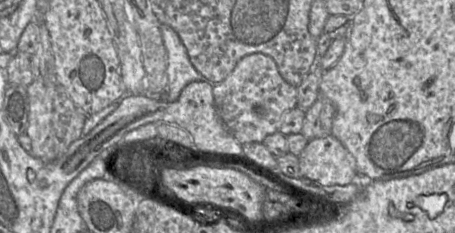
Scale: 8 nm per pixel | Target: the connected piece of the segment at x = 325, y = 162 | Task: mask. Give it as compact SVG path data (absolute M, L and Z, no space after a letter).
M332 135L310 139L298 159L303 177L324 186L348 185L359 179L351 154Z

